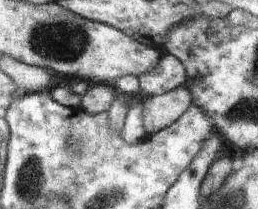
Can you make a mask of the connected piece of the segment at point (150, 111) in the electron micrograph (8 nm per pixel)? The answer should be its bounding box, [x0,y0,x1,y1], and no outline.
[142,86,192,136]

